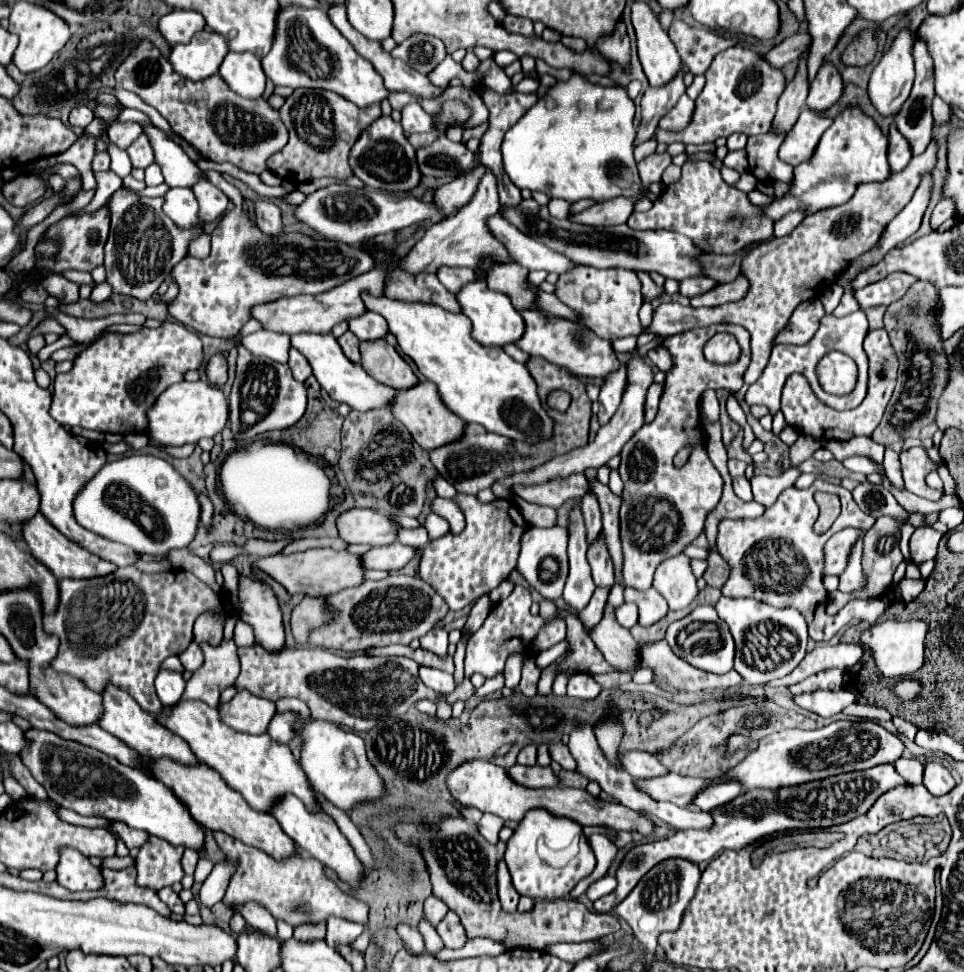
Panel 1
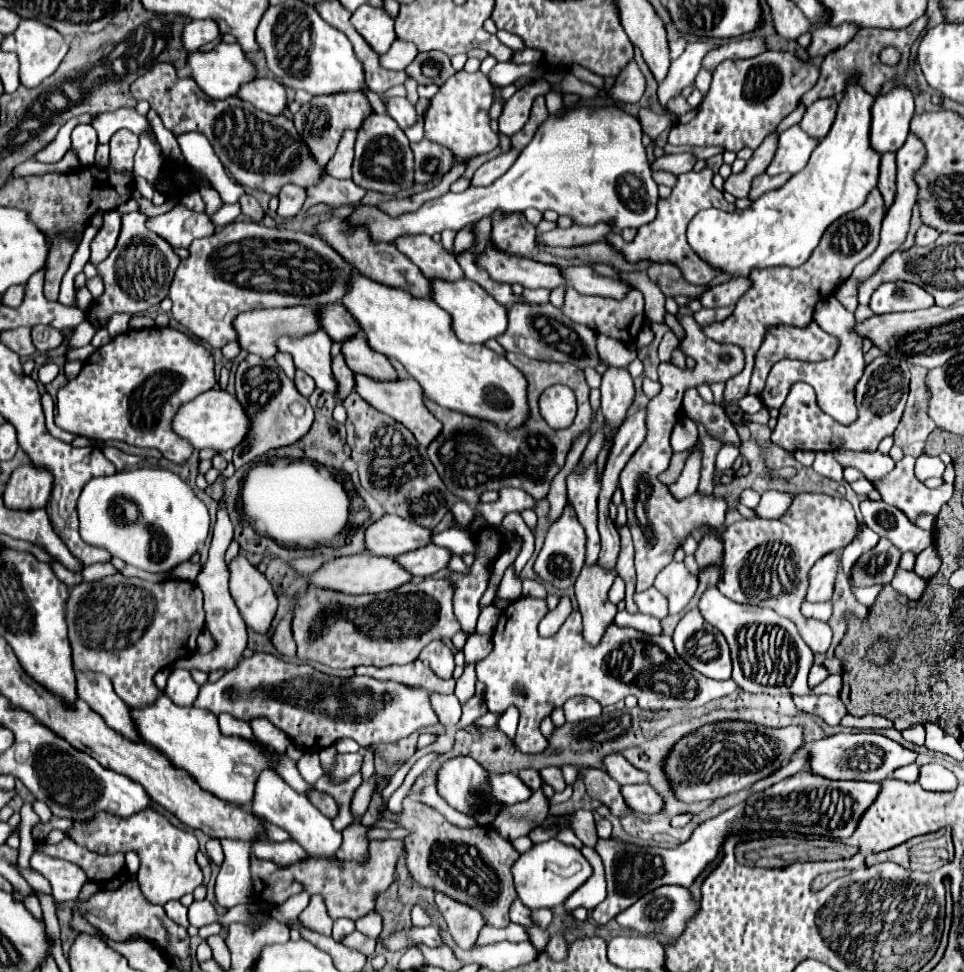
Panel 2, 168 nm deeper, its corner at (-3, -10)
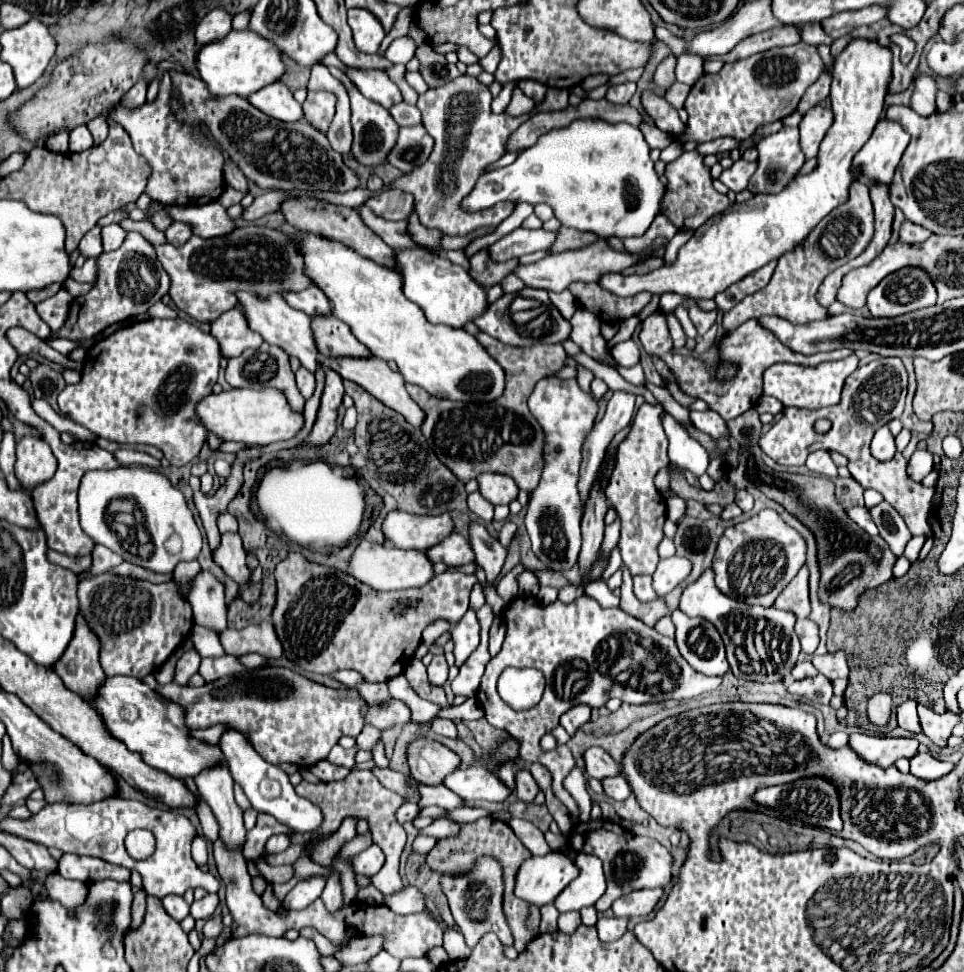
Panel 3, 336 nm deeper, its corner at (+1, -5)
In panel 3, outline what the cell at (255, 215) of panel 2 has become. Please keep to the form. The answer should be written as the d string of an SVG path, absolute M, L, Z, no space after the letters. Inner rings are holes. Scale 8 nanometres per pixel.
M228 161L228 163L224 165L224 179L226 179L226 183L228 183L230 187L234 187L234 189L238 189L238 191L242 191L242 193L248 193L248 181L246 181L244 173L240 173L240 169L236 167L236 163Z

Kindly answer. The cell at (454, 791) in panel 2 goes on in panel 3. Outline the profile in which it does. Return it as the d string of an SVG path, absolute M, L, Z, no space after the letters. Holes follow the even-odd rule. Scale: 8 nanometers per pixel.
M418 739L408 747L412 777L422 785L440 785L446 775L460 767L460 755L442 743Z

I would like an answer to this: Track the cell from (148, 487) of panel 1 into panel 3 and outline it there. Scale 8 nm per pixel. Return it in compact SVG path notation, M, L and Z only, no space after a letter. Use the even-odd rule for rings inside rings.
M116 467L112 471L88 471L82 477L78 489L78 513L82 531L94 539L94 543L120 553L128 563L136 563L156 573L170 573L180 561L194 561L202 549L202 533L194 521L194 515L182 495L166 475L146 467ZM170 539L178 539L178 549L170 551Z

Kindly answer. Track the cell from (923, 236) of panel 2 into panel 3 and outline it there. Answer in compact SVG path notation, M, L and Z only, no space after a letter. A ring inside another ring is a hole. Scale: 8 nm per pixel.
M904 221L902 229L900 229L900 241L904 241L904 243L922 243L930 235L932 235L932 231L924 229L924 227L916 225L916 223L910 223L910 221Z

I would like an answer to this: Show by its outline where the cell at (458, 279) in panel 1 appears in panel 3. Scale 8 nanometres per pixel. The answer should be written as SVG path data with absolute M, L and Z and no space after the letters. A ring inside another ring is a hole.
M360 207L360 217L392 249L422 247L422 245L416 245L412 241L410 233L408 233L408 223L406 221L386 221L382 217L376 217L368 207Z

